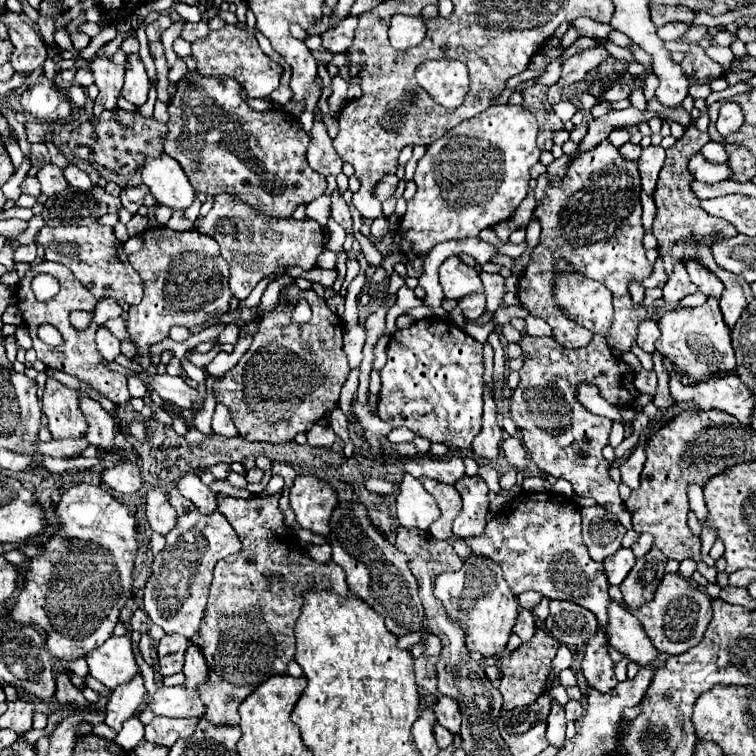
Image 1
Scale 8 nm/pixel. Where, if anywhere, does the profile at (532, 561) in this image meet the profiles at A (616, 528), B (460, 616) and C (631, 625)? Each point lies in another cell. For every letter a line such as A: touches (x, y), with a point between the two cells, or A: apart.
A: touches (583, 539)
B: touches (500, 569)
C: touches (607, 623)

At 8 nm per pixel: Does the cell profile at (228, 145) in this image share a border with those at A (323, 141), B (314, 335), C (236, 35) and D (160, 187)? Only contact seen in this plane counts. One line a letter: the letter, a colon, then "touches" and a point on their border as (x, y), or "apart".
A: touches (307, 159)
B: apart
C: touches (214, 75)
D: touches (182, 170)

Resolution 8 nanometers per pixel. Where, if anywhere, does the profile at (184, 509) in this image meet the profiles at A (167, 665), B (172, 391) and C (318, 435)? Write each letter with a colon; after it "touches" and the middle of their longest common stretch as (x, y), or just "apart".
A: touches (177, 633)
B: apart
C: apart

